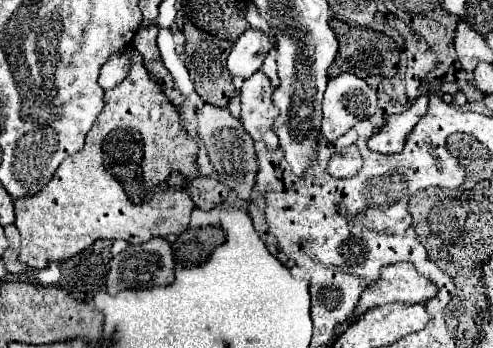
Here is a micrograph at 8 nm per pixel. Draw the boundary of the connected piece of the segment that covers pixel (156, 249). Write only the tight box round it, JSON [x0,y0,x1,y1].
[106,238,174,294]

